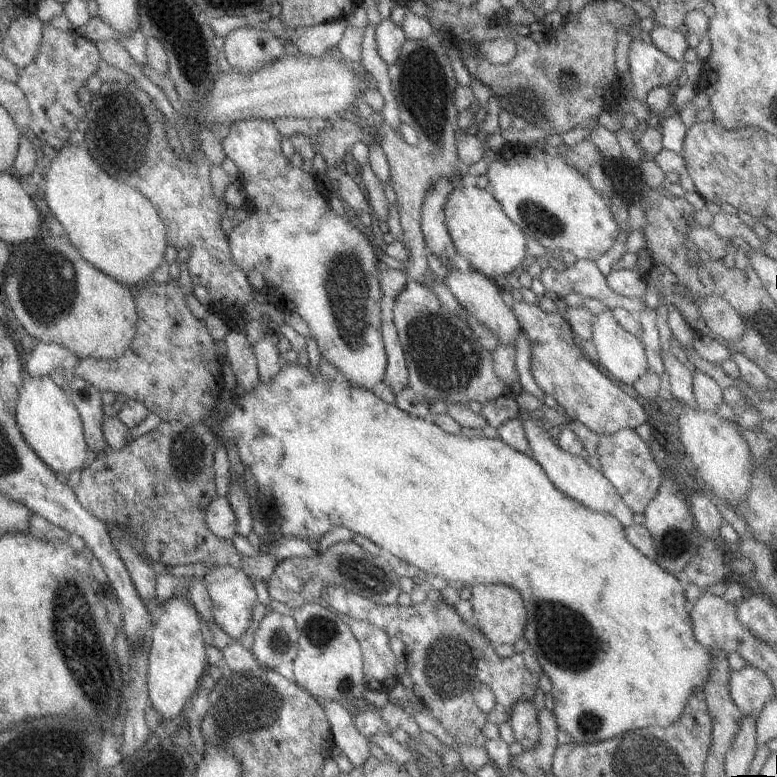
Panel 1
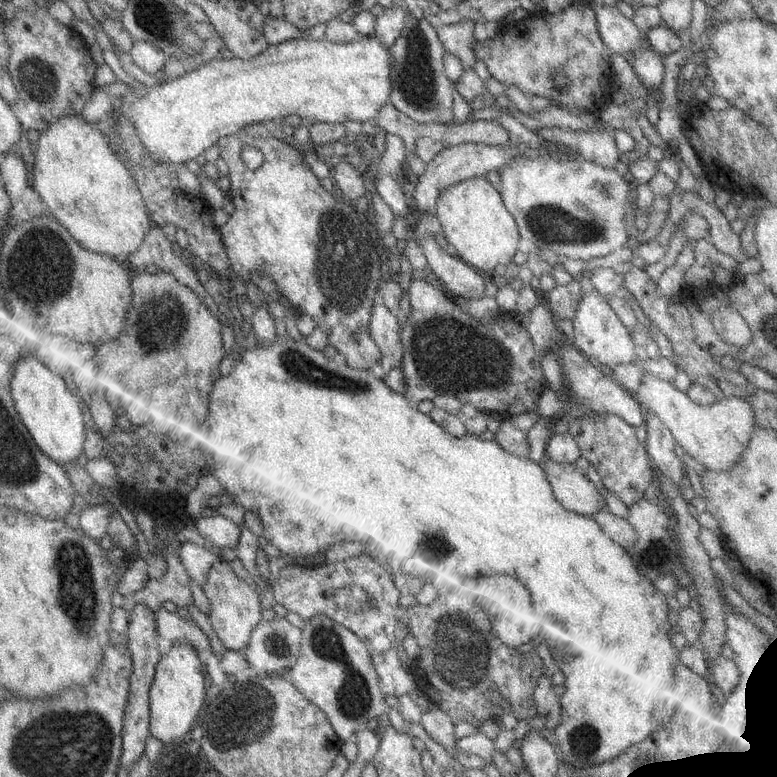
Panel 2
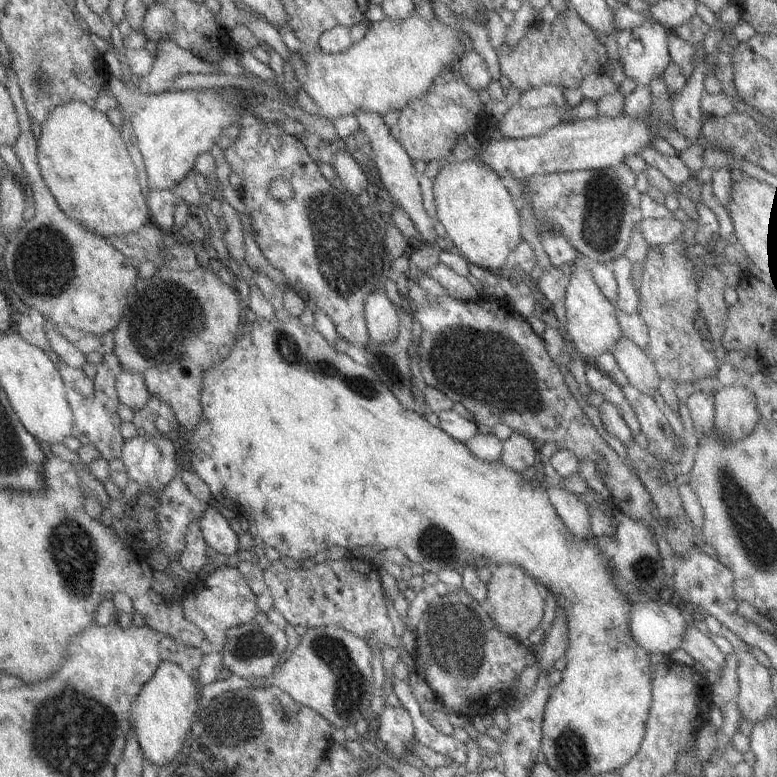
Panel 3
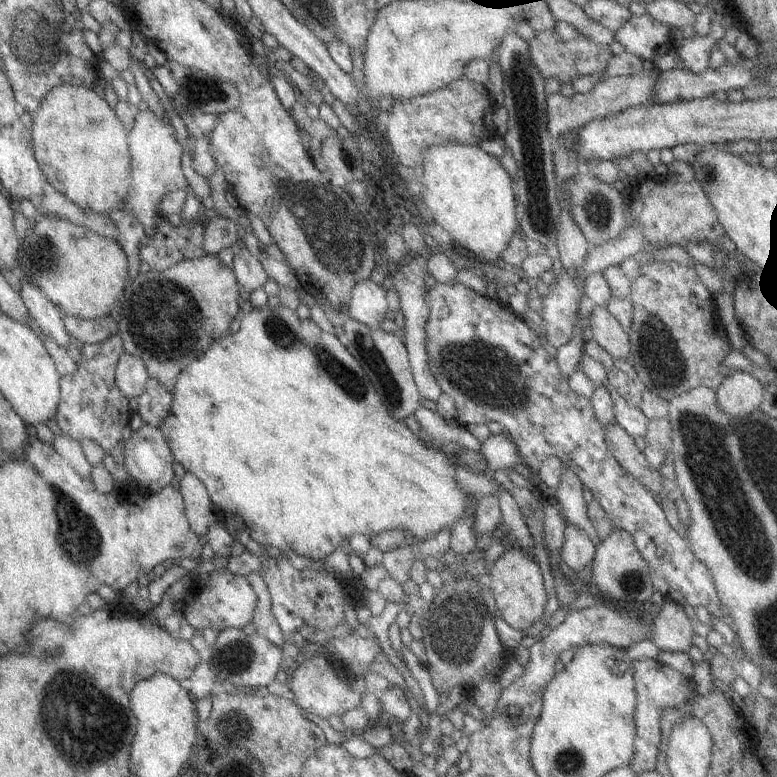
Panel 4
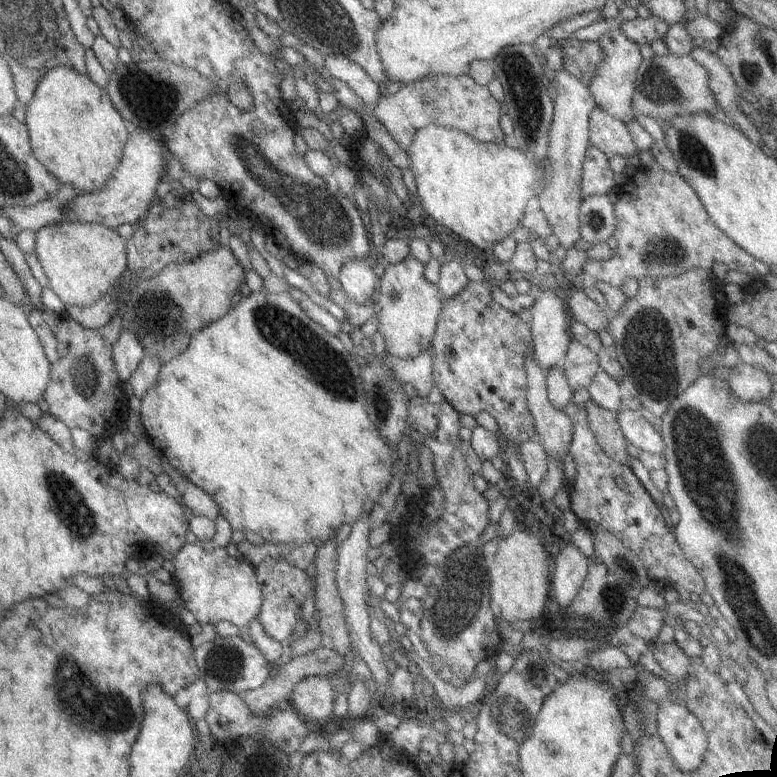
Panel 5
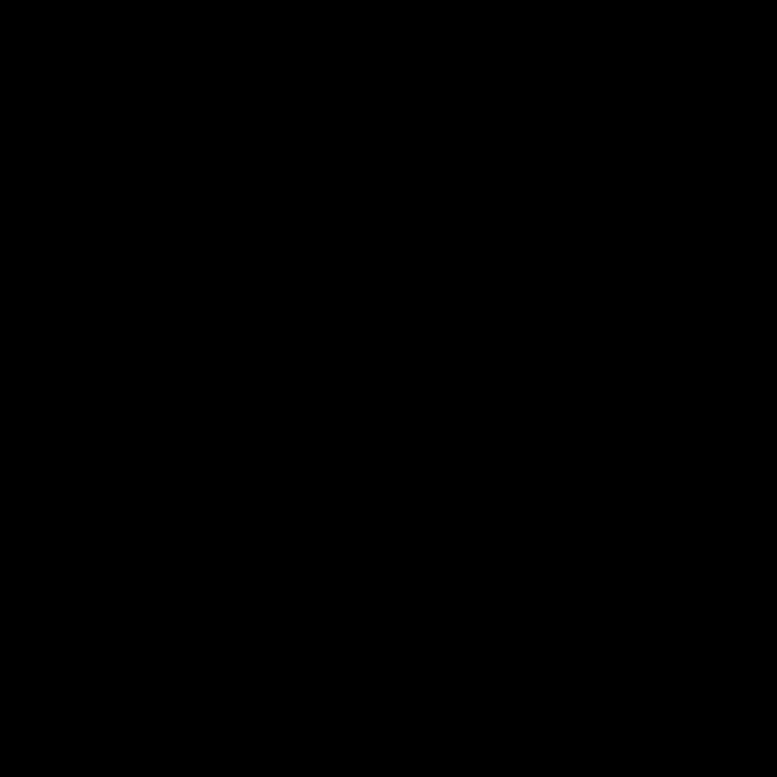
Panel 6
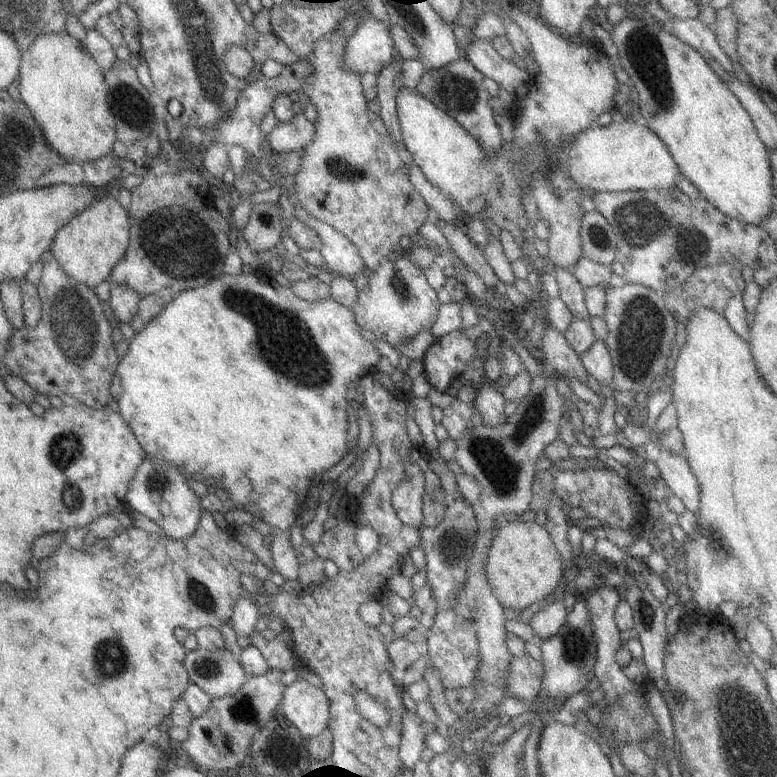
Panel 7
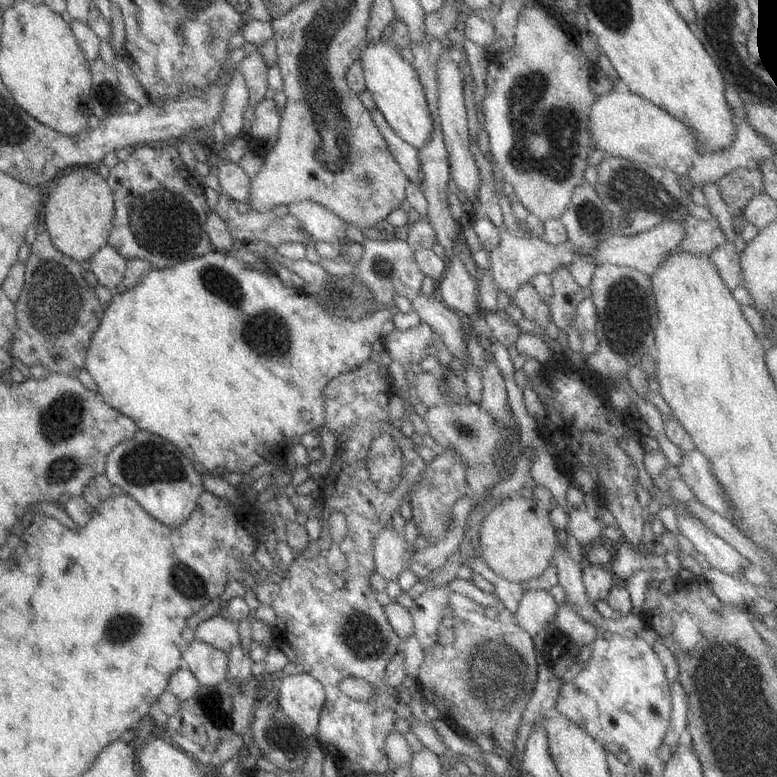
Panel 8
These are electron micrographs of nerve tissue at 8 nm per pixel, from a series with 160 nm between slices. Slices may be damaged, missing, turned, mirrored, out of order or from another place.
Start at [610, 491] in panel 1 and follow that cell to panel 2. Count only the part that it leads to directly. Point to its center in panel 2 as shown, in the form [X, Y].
[571, 488]

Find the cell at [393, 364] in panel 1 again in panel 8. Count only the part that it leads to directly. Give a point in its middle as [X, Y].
[324, 225]

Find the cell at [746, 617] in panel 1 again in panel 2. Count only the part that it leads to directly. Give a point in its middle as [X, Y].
[749, 644]

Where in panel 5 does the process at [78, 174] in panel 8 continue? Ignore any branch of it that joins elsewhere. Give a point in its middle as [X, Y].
[82, 261]

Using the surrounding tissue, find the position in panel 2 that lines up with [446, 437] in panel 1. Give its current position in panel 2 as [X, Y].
[441, 434]

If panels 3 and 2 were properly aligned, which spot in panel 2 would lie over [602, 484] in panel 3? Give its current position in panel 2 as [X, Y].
[597, 481]

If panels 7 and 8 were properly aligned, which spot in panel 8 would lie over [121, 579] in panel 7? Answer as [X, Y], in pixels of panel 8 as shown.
[112, 564]

